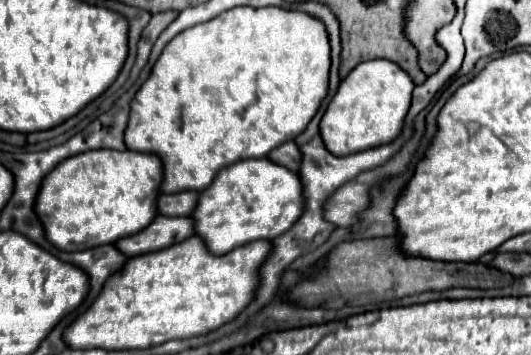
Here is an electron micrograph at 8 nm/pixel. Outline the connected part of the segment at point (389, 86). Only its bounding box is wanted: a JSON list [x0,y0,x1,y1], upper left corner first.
[321,59,413,155]

